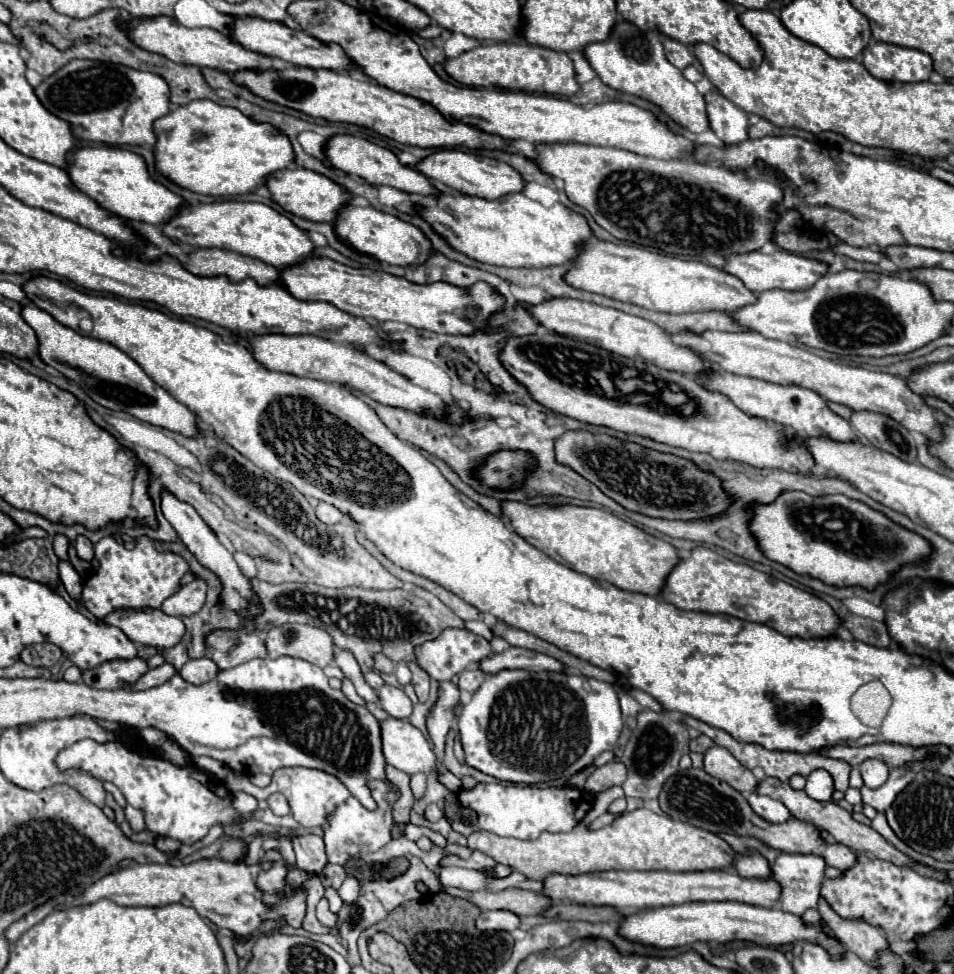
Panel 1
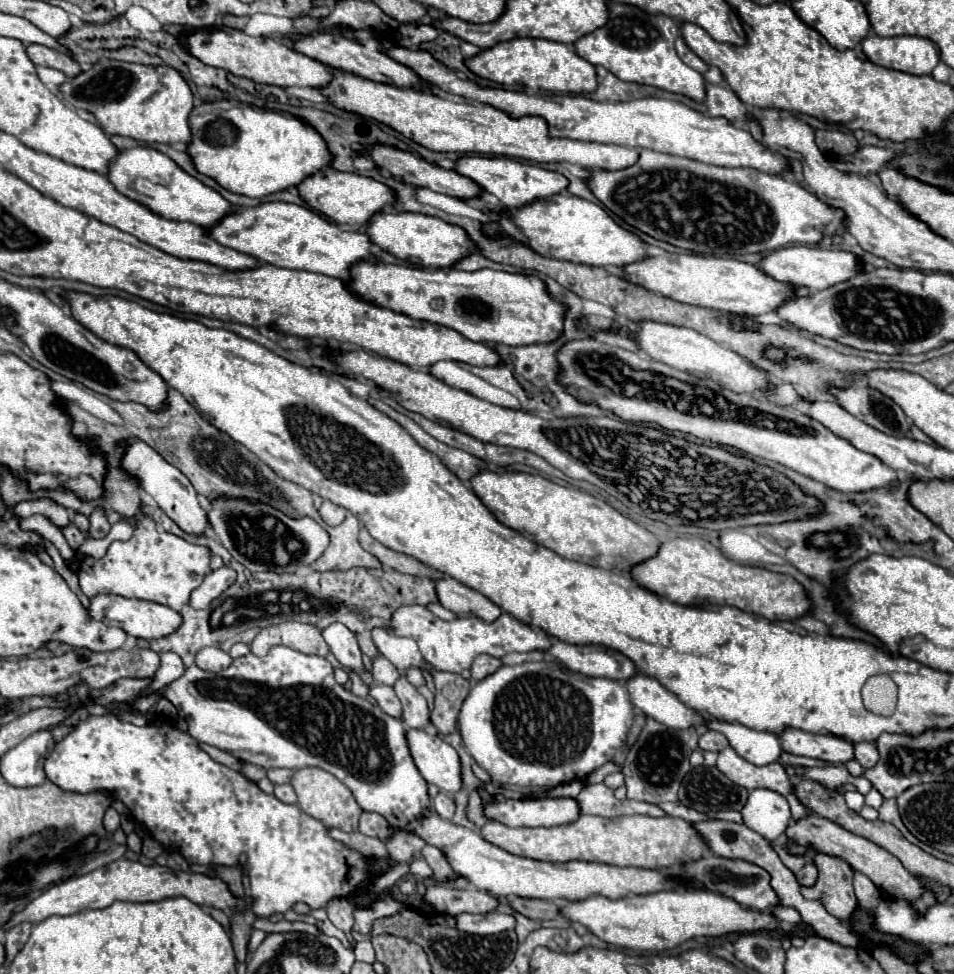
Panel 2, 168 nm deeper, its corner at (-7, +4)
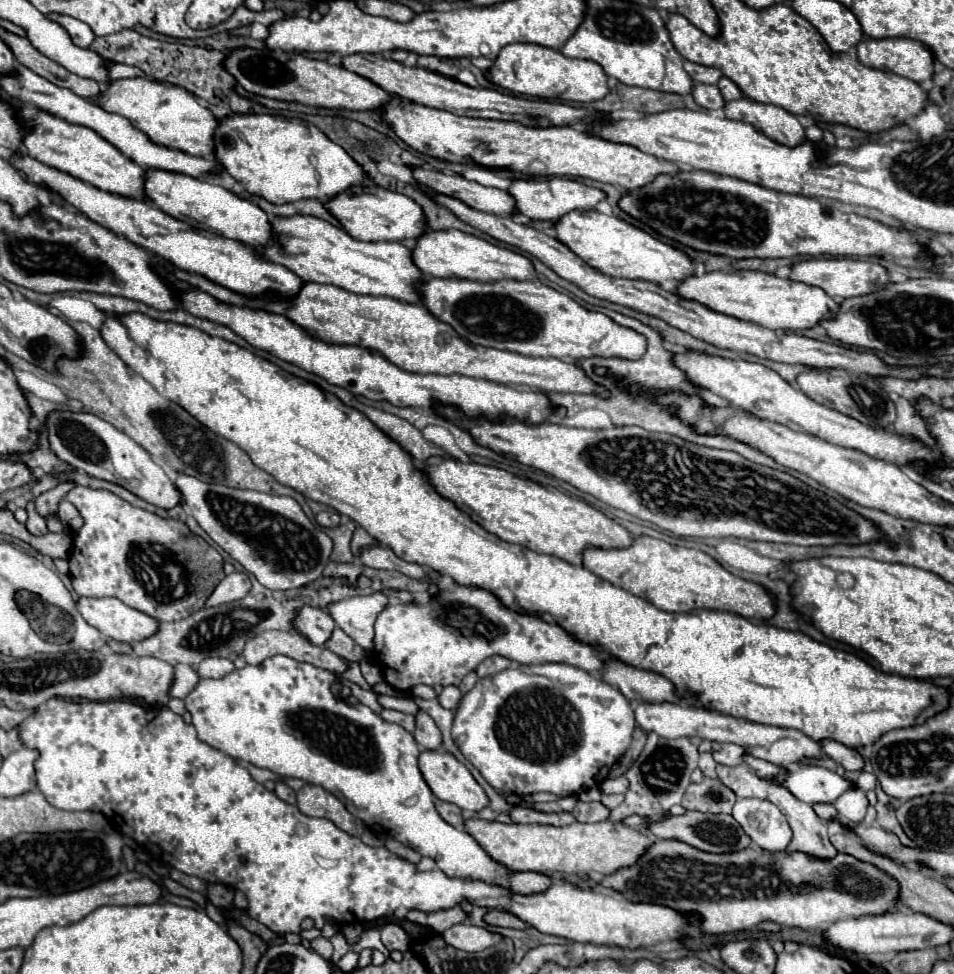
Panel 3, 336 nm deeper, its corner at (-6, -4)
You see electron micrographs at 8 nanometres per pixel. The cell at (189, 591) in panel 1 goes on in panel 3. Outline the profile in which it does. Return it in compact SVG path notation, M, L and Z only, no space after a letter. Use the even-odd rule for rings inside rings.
M232 573L232 575L226 575L218 587L214 589L214 593L210 595L210 599L206 601L208 607L216 607L216 605L222 605L222 603L230 603L230 601L238 601L242 597L248 595L248 591L252 589L252 583L248 579L248 575L244 573Z

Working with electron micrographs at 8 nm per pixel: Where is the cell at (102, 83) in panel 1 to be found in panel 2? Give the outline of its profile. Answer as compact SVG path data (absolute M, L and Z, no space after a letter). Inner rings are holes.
M97 61L91 69L59 85L59 97L73 109L91 113L107 135L123 135L141 143L189 143L187 115L193 95L185 79L173 67L149 67L125 61Z

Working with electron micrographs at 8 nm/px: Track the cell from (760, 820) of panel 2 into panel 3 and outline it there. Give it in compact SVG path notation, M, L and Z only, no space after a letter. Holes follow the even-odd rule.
M738 799L732 817L742 825L748 837L766 851L784 851L792 839L786 817L764 799Z

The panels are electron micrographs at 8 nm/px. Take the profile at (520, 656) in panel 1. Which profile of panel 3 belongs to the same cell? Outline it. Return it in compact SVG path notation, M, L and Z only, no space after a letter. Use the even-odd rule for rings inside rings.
M622 661L610 663L610 671L602 671L604 681L618 685L626 699L636 699L642 703L682 703L682 697L676 693L672 681L666 677L634 669Z

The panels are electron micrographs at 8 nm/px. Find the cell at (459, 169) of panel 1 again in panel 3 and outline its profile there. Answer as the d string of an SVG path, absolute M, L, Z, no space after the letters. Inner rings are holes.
M550 177L550 179L542 179L542 181L538 181L538 179L518 179L518 181L512 183L508 193L514 195L518 213L528 215L534 221L536 219L558 221L560 217L564 217L570 211L596 209L596 205L606 199L604 191L600 191L596 187L588 187L588 185L578 183L574 179L566 179L566 177Z

